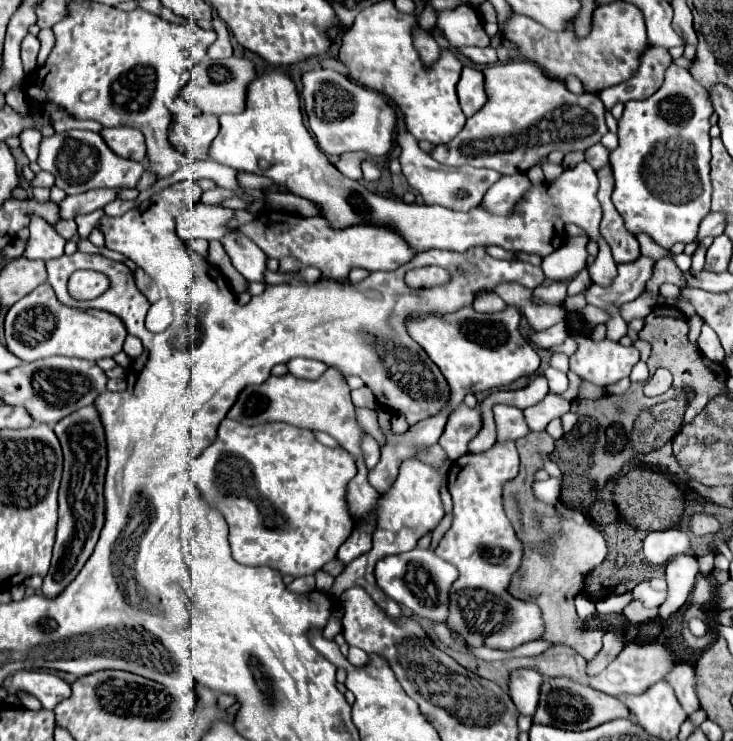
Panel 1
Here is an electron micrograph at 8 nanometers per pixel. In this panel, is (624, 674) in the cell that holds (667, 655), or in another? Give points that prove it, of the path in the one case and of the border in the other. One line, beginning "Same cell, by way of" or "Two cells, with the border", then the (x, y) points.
Same cell, by way of (646, 672)

